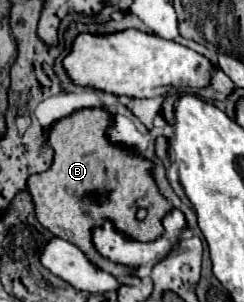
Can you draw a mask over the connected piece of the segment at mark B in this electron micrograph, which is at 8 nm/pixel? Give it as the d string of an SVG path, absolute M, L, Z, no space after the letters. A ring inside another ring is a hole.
M82 108L54 122L48 134L48 144L54 150L52 166L46 172L32 174L26 186L34 202L36 218L44 228L48 228L54 236L78 246L84 252L84 256L100 270L116 276L116 280L120 282L126 282L130 270L102 258L92 246L92 238L90 238L92 226L98 220L110 218L118 230L134 236L136 240L148 242L162 234L162 216L172 206L158 192L156 182L150 176L150 164L140 156L136 156L134 152L108 142L106 128L110 124L110 118L112 114L104 108ZM94 190L108 192L106 204L92 204L90 192ZM78 198L84 202L84 206L80 208L78 208ZM140 208L148 212L144 220L136 218L136 212ZM84 210L88 210L90 214L82 214Z

